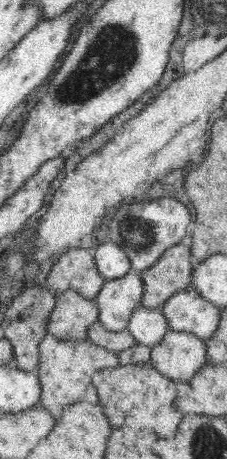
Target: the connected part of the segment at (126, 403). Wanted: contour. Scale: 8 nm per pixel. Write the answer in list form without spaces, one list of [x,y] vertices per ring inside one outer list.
[[[130,363],[130,365],[119,364],[116,367],[108,367],[103,371],[94,373],[92,382],[99,396],[99,405],[104,407],[110,421],[120,423],[122,415],[124,417],[132,415],[132,417],[136,417],[132,421],[140,419],[158,437],[162,437],[162,439],[174,437],[178,423],[180,423],[180,417],[182,417],[182,413],[174,409],[174,399],[176,399],[174,383],[176,381],[161,375],[152,363],[138,363],[136,365]]]

